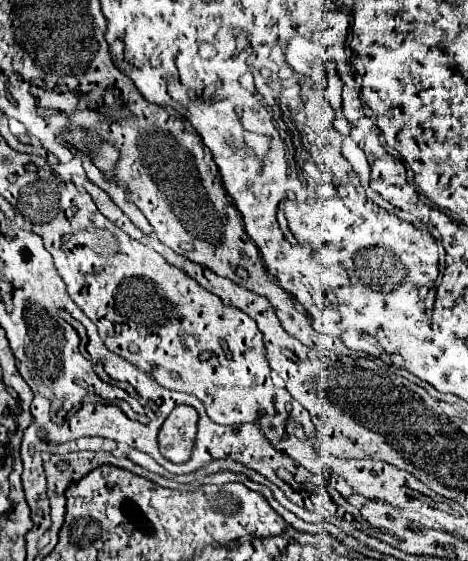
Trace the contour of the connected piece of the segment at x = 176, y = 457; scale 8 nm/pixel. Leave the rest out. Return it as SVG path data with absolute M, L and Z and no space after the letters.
M179 405L171 411L159 431L161 455L173 463L187 463L195 445L197 411L189 405Z

